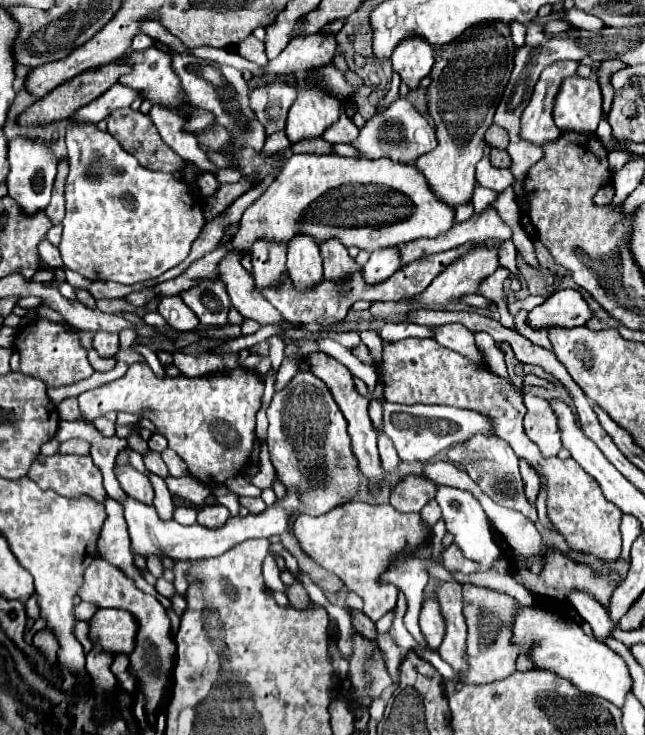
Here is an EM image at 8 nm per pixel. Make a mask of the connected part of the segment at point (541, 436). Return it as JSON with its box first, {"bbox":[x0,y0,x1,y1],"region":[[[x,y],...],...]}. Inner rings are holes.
{"bbox":[523,395,561,457],"region":[[[525,395],[523,397],[527,415],[525,415],[525,433],[539,447],[543,457],[553,457],[561,449],[561,437],[557,429],[557,419],[549,403],[541,397]]]}

